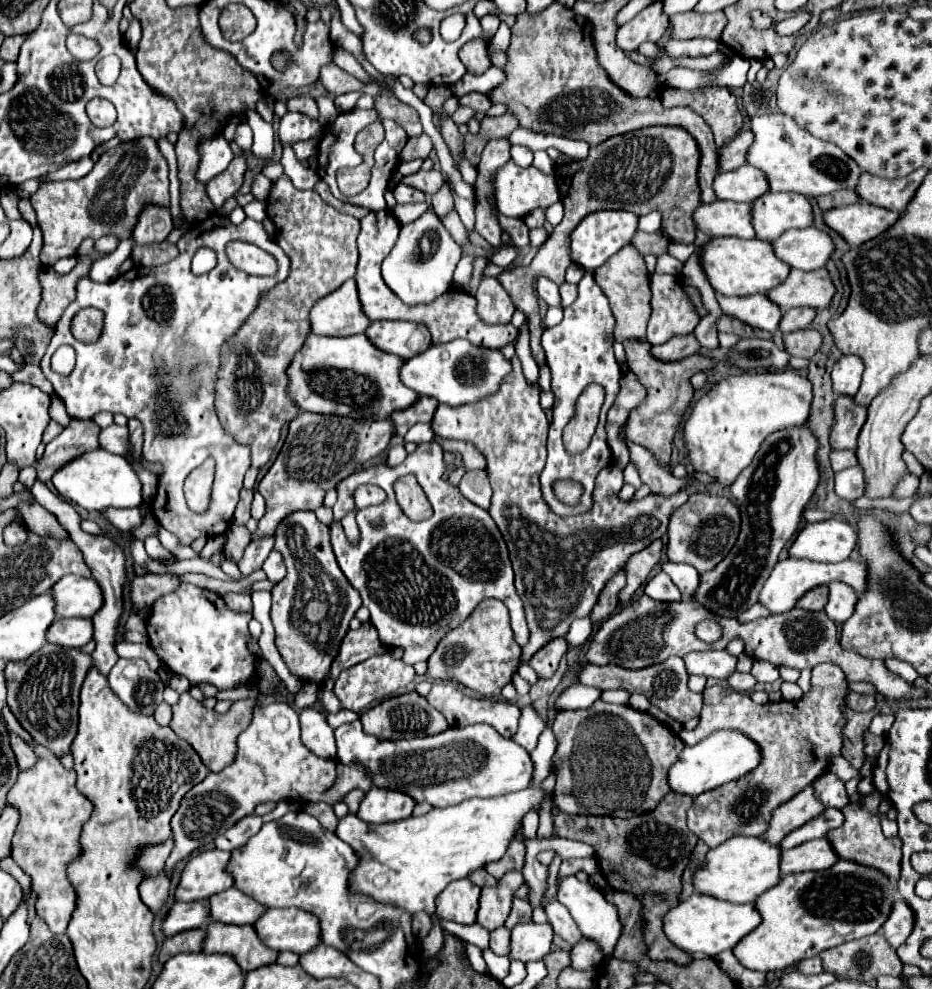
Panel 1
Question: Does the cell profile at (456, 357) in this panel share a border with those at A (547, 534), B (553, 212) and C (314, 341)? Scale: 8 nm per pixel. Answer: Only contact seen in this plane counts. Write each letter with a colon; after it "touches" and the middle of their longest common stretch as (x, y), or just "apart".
A: touches (482, 397)
B: apart
C: touches (403, 382)

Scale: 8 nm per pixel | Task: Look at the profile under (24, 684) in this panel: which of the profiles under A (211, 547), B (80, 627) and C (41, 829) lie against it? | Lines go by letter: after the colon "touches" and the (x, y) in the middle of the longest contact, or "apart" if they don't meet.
A: apart
B: touches (62, 646)
C: touches (29, 732)

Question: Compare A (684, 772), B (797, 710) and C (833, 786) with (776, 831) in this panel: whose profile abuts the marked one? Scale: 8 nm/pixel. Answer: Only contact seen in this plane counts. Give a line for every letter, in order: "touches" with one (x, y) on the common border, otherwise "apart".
A: apart
B: touches (781, 805)
C: touches (817, 798)

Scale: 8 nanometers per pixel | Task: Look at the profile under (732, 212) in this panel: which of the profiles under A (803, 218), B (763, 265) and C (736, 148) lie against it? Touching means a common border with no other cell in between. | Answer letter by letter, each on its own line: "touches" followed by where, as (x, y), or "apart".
A: touches (751, 221)
B: touches (734, 236)
C: apart

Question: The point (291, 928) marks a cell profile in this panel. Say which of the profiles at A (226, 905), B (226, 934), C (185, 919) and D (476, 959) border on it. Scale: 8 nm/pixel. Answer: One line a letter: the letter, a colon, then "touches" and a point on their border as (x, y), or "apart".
A: touches (259, 916)
B: touches (260, 940)
C: apart
D: apart

